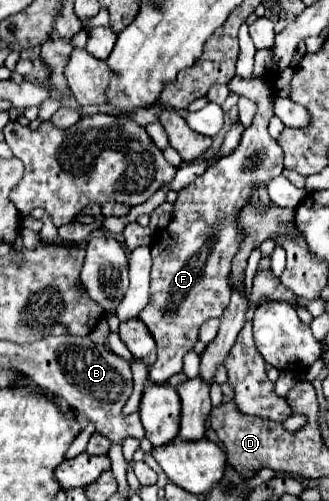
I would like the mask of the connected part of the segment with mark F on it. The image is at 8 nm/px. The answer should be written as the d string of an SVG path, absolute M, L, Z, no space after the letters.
M273 72L255 80L245 80L235 76L233 82L227 84L231 92L239 96L247 96L249 100L255 100L259 104L255 120L243 132L243 140L239 142L237 150L231 156L225 156L213 166L209 166L197 180L193 180L187 188L179 192L175 200L173 220L169 222L167 228L155 232L155 242L151 248L151 254L153 254L151 294L149 294L149 304L139 314L139 320L143 320L143 324L153 334L159 350L157 362L149 370L149 382L153 384L165 384L173 374L183 372L183 356L195 346L201 324L209 318L219 318L225 312L225 306L229 306L229 298L231 298L229 270L231 270L231 260L237 254L241 244L239 210L241 206L245 206L245 202L251 200L255 184L267 184L271 178L283 172L283 150L281 146L277 146L277 140L273 140L267 132L269 118L273 116L273 104L271 104L271 98L275 96L273 84L275 84Z

